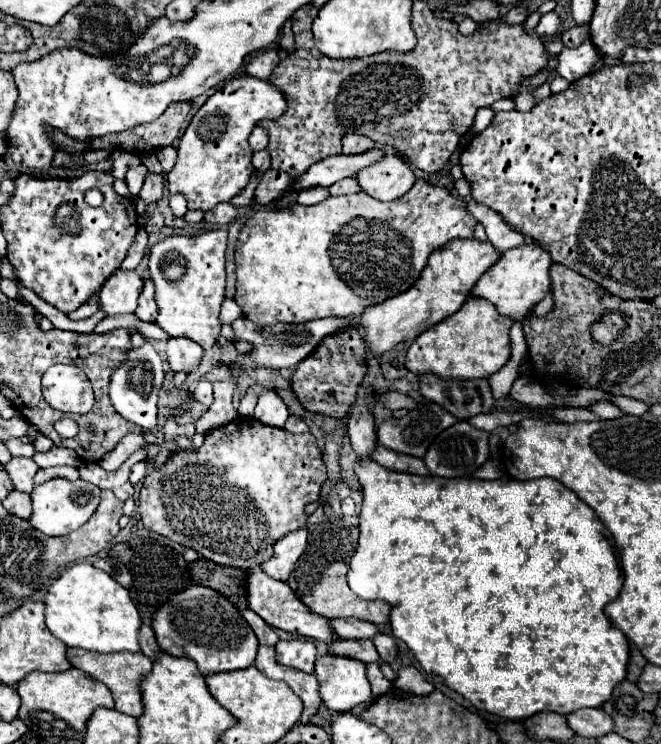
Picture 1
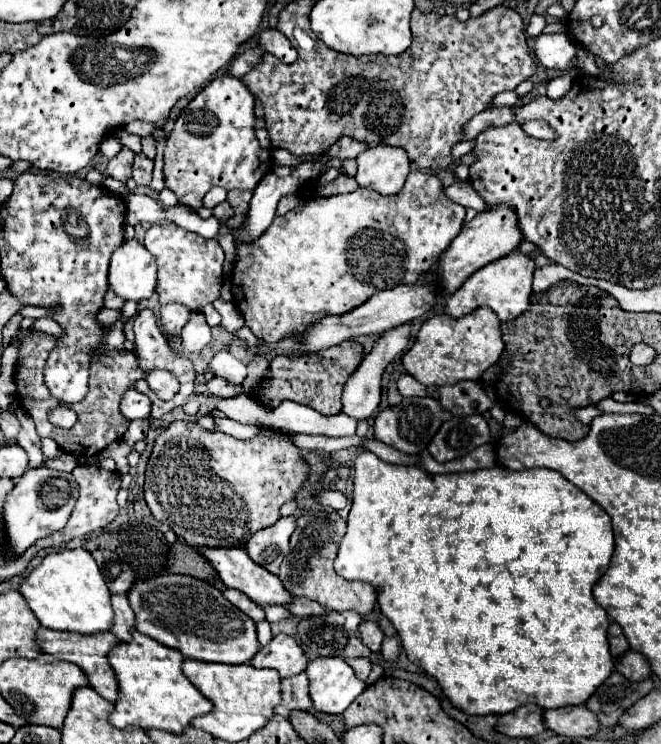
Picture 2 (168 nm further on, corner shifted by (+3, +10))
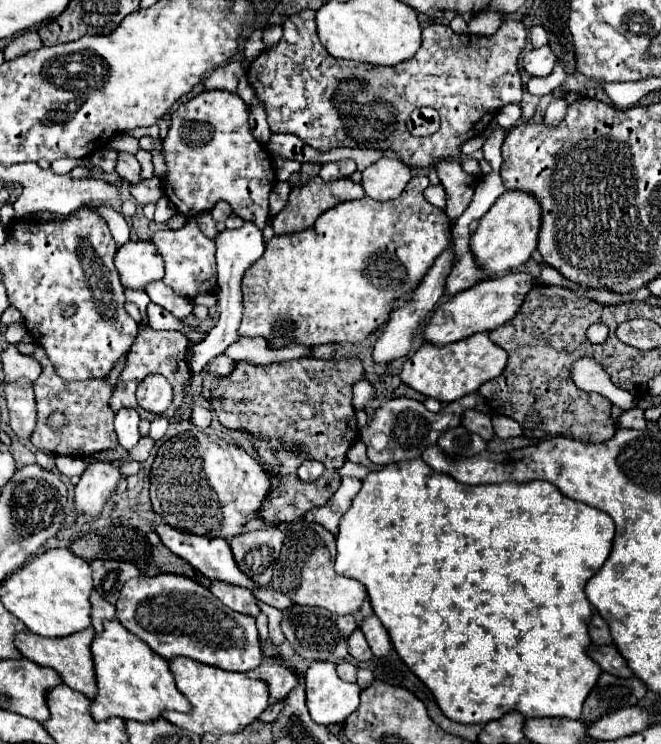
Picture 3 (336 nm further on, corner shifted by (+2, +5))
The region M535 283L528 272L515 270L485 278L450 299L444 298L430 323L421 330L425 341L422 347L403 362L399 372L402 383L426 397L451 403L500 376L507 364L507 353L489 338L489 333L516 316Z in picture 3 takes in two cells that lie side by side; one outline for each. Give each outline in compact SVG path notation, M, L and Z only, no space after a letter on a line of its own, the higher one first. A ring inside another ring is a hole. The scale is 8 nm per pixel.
M510 271L497 277L488 277L461 290L450 299L444 298L434 311L430 323L422 328L424 341L435 345L448 345L478 332L491 332L512 320L524 302L526 294L534 288L535 278L528 272Z
M484 331L448 345L425 341L411 358L403 362L399 378L403 384L426 397L451 403L478 391L488 380L500 376L506 364L507 353L489 338L489 332Z

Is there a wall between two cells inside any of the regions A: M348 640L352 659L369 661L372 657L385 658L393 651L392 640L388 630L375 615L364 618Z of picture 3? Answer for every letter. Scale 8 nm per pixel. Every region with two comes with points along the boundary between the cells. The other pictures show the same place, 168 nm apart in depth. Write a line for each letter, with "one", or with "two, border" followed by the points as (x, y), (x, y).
A: two, border (359, 627), (367, 642), (373, 656)

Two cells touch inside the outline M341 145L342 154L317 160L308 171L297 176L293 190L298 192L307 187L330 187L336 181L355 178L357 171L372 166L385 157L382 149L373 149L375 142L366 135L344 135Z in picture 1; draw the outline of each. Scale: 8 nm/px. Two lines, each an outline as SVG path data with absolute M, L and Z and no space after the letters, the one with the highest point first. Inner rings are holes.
M357 133L344 135L341 140L342 154L355 155L364 154L364 151L373 149L375 142L366 135L359 135Z
M371 149L364 151L364 154L339 154L325 157L313 163L304 174L297 176L296 183L293 183L293 190L298 192L307 187L330 187L336 181L355 178L357 171L378 163L383 157L385 153L382 149Z

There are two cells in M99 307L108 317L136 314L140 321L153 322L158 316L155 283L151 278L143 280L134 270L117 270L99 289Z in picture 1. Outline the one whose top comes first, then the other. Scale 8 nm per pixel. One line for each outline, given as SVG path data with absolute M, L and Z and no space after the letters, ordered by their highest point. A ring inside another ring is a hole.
M117 270L99 289L99 307L108 317L135 314L144 280L136 271Z
M151 278L144 280L135 314L140 321L145 322L153 322L158 316L158 306L155 301L155 283Z

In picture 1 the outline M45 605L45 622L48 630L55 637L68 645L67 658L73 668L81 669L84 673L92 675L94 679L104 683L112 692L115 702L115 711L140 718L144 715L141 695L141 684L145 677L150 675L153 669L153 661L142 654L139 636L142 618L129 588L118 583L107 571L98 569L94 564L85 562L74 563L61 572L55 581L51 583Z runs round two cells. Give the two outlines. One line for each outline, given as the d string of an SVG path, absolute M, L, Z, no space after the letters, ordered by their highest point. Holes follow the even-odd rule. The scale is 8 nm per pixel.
M86 561L74 563L51 583L45 596L46 626L68 648L100 654L142 653L139 636L143 622L138 608L130 596L129 588L118 583L107 571Z
M69 648L67 658L73 668L81 669L108 687L114 698L115 711L135 718L144 715L141 684L153 669L153 661L148 656L130 652L100 654L79 648Z

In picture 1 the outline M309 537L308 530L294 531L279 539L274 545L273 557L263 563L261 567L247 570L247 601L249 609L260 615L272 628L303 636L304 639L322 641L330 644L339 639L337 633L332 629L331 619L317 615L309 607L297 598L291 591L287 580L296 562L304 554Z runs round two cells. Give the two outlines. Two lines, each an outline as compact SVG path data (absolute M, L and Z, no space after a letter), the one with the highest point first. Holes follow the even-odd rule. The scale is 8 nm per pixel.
M300 529L279 539L273 547L273 557L261 565L264 573L277 581L287 582L296 562L304 554L308 537L308 530Z
M261 567L247 570L247 601L249 609L260 615L272 628L303 636L304 639L322 641L330 644L339 639L332 629L331 619L317 615L297 598L285 581L277 581L264 573Z

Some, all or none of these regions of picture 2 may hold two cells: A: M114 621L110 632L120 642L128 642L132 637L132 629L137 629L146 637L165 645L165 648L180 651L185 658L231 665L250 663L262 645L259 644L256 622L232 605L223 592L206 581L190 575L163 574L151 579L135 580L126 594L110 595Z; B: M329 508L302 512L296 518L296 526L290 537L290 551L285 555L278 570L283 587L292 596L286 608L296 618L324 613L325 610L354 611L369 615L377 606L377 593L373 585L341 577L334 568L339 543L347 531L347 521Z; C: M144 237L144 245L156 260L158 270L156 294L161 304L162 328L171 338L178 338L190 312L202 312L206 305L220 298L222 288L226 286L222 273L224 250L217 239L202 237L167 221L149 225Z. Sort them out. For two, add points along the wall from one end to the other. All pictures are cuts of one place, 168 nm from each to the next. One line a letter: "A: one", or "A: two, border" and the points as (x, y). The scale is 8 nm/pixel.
A: two, border (126, 594), (129, 608), (135, 618), (134, 628)
B: two, border (292, 596), (306, 597), (318, 602), (326, 609)
C: two, border (161, 304), (175, 301), (181, 303), (190, 311)

